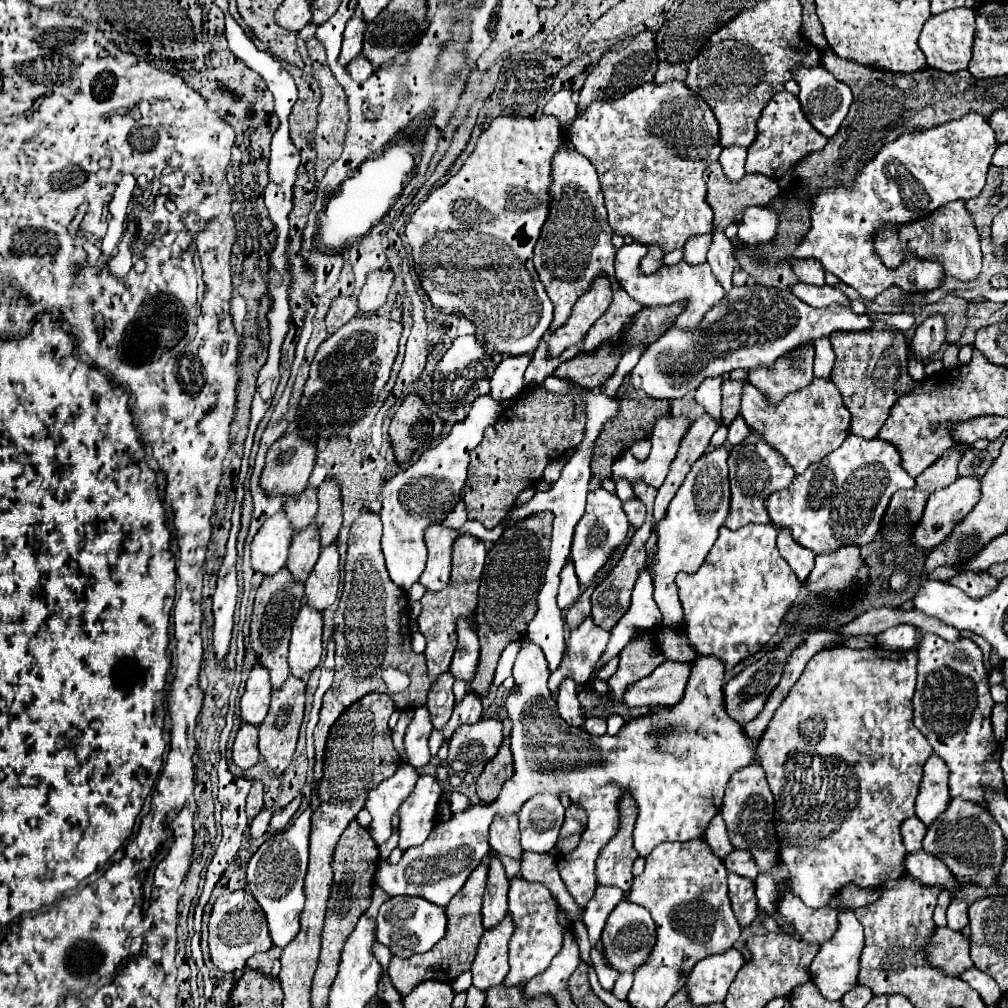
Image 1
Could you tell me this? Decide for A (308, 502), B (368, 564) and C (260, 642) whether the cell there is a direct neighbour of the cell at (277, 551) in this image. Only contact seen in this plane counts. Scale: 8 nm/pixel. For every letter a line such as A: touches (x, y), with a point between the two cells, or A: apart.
A: touches (289, 519)
B: apart
C: touches (274, 573)

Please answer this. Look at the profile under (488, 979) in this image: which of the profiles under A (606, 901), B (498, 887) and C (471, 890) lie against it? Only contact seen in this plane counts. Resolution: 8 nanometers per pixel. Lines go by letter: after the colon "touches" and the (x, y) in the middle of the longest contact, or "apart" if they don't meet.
A: apart
B: touches (497, 924)
C: touches (477, 949)

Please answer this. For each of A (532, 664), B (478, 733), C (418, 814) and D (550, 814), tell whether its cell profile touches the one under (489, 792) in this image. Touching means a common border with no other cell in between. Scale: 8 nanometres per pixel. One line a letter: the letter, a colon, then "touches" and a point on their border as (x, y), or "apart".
A: touches (513, 772)
B: touches (497, 750)
C: apart
D: apart

